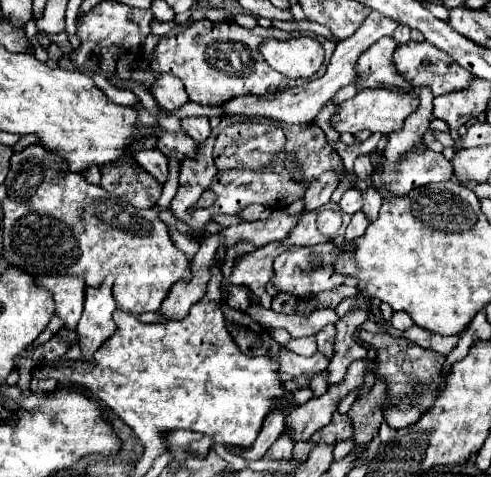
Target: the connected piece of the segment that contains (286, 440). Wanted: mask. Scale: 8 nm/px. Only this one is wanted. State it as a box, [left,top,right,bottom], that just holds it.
[265,432,295,460]

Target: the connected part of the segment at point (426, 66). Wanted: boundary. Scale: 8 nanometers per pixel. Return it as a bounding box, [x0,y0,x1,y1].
[393,42,473,96]

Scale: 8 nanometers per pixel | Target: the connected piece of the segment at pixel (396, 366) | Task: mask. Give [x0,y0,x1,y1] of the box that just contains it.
[363,332,445,428]

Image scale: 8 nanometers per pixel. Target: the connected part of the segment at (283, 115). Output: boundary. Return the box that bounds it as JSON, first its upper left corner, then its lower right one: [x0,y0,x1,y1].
[219,12,399,124]

